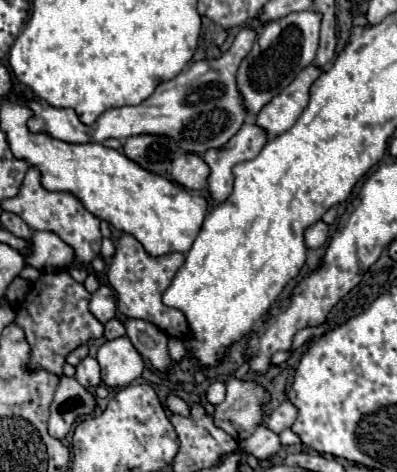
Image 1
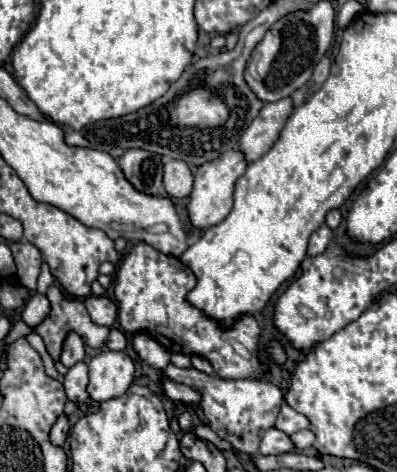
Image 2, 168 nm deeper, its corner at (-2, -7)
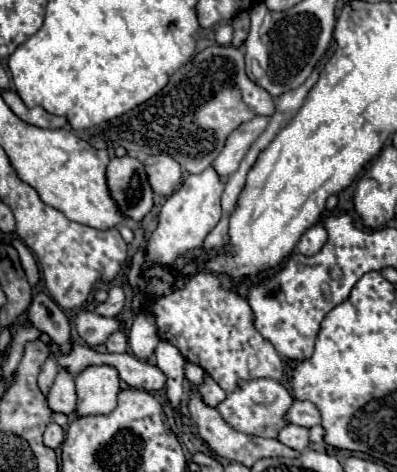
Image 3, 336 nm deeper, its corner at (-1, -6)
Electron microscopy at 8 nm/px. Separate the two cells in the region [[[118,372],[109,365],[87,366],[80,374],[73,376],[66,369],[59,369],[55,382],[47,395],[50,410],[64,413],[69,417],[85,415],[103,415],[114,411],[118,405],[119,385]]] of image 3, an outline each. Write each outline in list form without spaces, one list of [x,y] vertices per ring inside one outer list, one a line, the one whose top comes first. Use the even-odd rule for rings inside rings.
[[[109,365],[87,366],[75,376],[77,405],[75,416],[103,415],[118,405],[118,372]]]
[[[59,369],[55,382],[50,388],[47,395],[50,410],[73,417],[77,405],[75,376],[68,374],[66,369]]]

